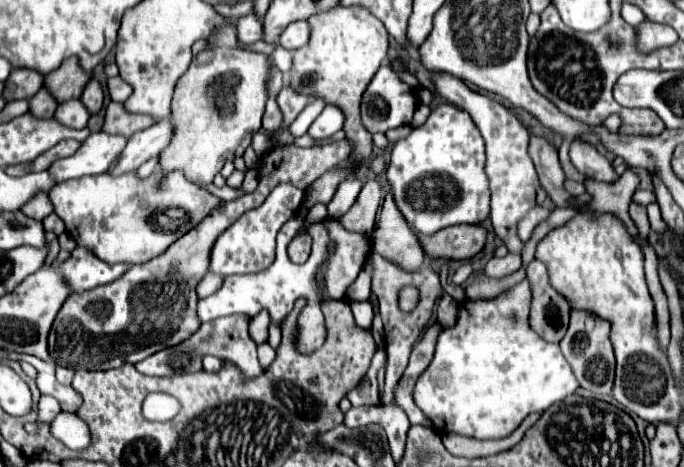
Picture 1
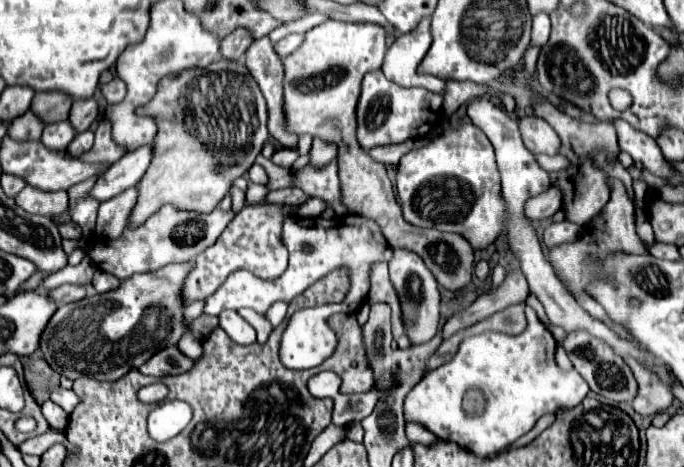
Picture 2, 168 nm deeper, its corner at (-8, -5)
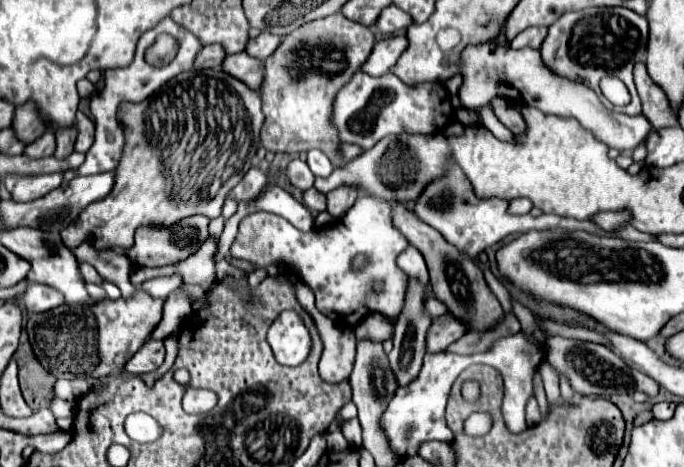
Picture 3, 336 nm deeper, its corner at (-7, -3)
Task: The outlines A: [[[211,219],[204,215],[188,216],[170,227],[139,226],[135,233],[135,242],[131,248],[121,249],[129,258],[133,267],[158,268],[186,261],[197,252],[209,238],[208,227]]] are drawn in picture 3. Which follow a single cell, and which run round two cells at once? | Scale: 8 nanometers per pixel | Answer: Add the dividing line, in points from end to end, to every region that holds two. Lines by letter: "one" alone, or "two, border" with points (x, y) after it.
A: one

